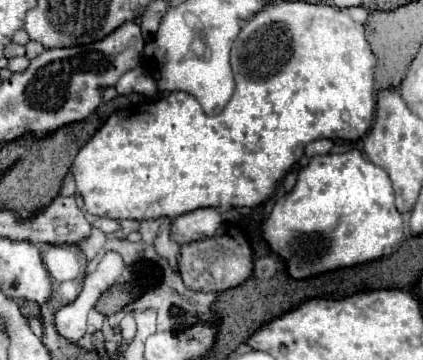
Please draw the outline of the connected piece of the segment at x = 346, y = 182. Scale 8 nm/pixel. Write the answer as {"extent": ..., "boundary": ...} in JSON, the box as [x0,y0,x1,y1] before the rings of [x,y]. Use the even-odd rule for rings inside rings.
{"extent":[262,150,402,280],"boundary":[[[348,150],[344,154],[324,154],[310,158],[308,166],[298,172],[294,190],[276,202],[262,230],[270,248],[288,266],[290,276],[302,280],[390,254],[402,238],[402,216],[394,206],[394,190],[388,174],[382,168],[370,164],[370,160],[366,160],[358,150]]]}

